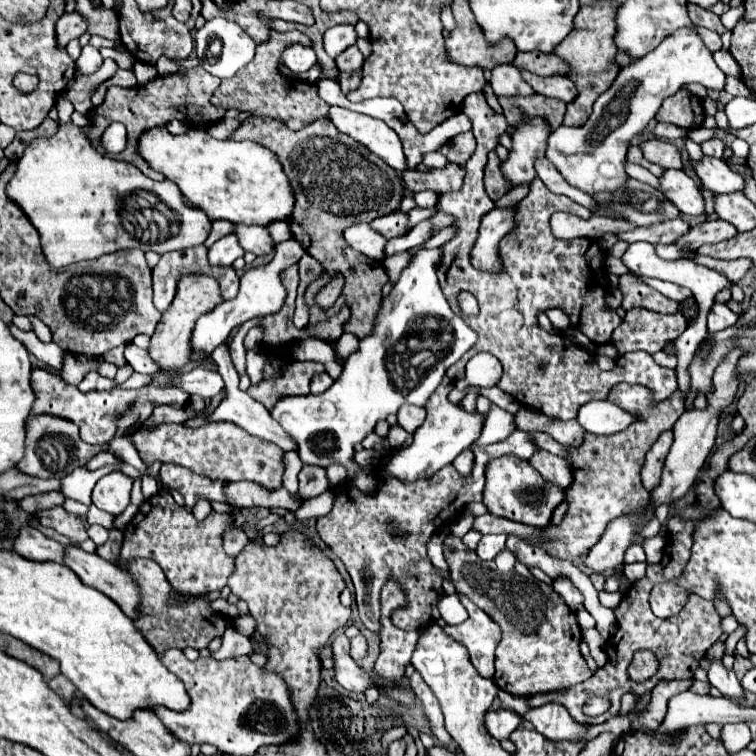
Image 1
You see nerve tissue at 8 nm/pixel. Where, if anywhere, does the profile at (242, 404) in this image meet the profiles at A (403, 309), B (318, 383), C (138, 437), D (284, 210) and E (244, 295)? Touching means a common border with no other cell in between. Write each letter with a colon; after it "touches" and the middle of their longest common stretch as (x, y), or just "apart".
A: touches (283, 429)
B: apart
C: touches (249, 433)
D: apart
E: touches (219, 344)

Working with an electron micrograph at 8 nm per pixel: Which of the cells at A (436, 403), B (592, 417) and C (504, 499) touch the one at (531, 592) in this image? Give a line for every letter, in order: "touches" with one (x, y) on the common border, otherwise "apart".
A: apart
B: apart
C: apart

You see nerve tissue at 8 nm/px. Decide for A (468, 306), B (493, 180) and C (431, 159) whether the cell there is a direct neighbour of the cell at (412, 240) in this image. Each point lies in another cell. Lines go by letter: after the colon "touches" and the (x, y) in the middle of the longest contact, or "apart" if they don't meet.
A: apart
B: apart
C: apart

